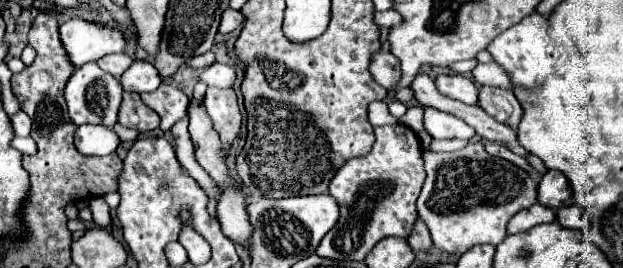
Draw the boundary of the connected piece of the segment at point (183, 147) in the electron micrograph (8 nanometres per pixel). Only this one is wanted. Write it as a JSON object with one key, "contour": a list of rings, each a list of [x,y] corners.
{"contour":[[[184,116],[182,120],[178,120],[178,124],[174,126],[172,138],[174,138],[174,148],[176,148],[176,156],[178,162],[182,162],[182,168],[186,168],[186,172],[198,182],[198,186],[202,190],[206,190],[208,194],[208,212],[214,220],[216,218],[216,204],[218,204],[218,186],[214,180],[210,180],[210,176],[200,168],[196,156],[194,156],[194,142],[190,140],[190,132],[188,132],[188,116]]]}

